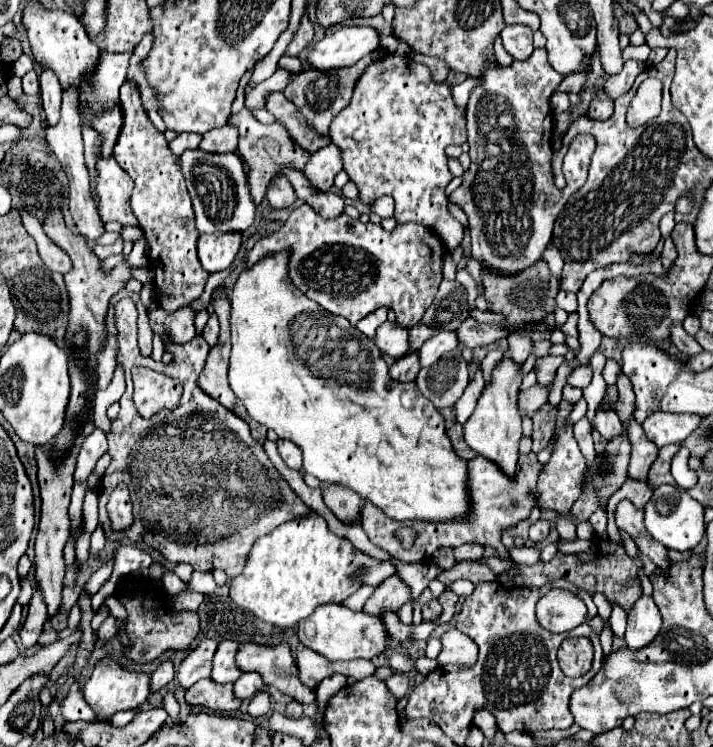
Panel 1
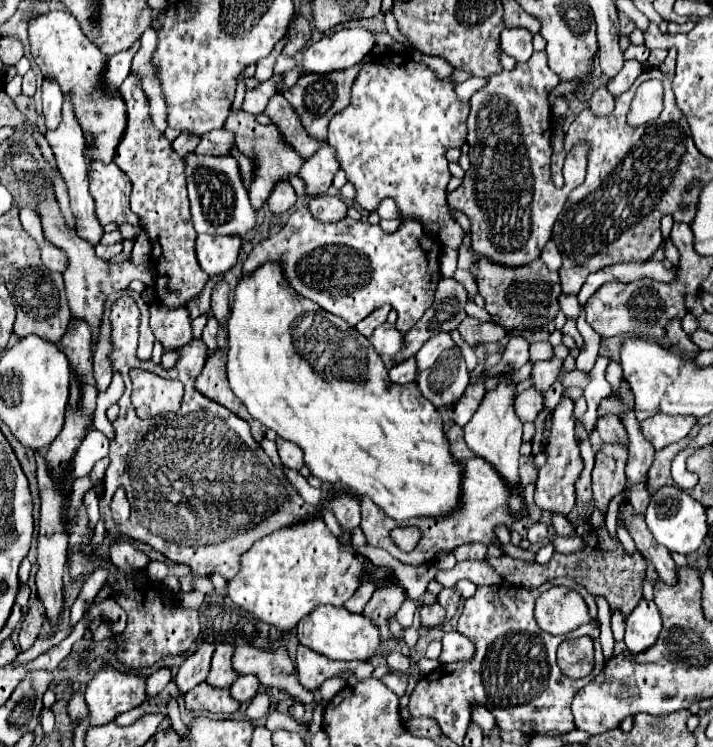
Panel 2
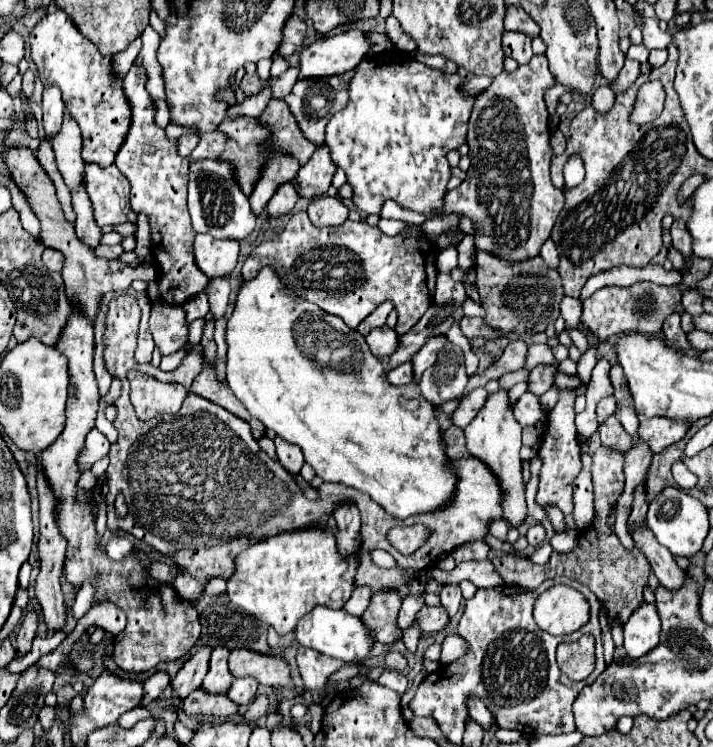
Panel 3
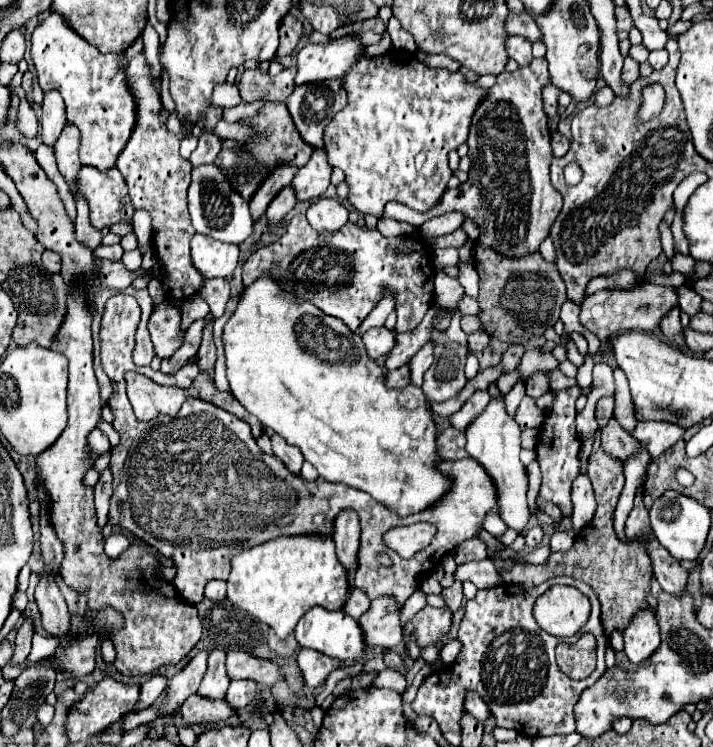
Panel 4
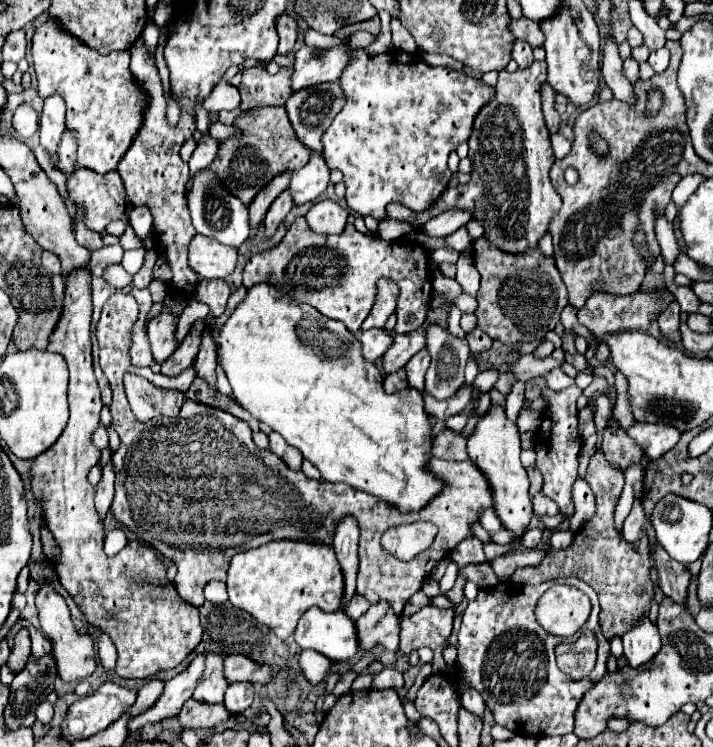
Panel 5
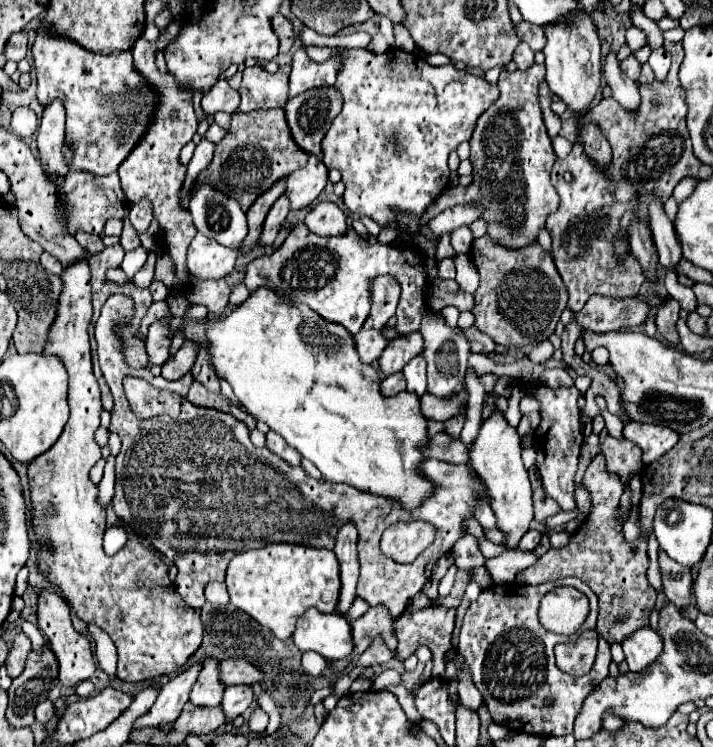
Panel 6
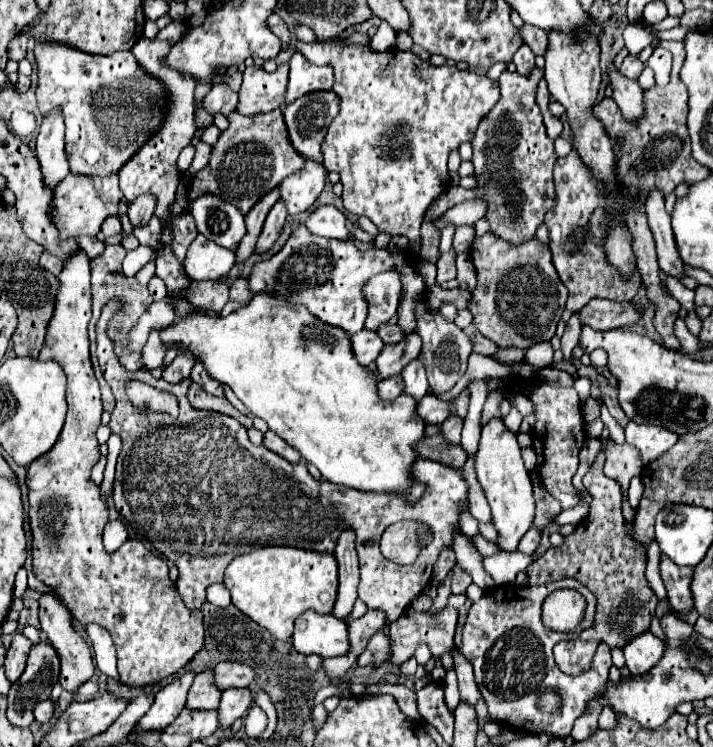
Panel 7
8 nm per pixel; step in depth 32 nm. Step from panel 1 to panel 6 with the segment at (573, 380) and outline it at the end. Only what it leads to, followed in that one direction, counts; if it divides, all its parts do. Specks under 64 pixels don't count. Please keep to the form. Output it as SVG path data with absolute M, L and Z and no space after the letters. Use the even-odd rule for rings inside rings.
M554 368L544 371L540 376L540 380L553 389L573 385L574 383L573 379L565 373L565 371L562 371L562 368Z

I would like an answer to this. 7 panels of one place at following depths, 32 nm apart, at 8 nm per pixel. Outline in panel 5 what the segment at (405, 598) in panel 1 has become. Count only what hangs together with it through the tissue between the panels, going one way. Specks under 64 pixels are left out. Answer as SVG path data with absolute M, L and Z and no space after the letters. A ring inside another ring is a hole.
M388 600L374 602L366 614L356 620L356 630L360 632L360 654L372 650L374 646L384 646L396 652L400 644L400 616L392 610Z

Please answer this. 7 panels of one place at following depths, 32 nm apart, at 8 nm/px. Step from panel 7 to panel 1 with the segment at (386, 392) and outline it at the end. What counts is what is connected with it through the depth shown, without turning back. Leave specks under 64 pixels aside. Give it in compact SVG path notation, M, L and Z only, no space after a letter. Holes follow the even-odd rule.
M410 352L408 356L402 356L398 358L392 366L390 366L390 374L394 380L400 380L400 382L412 382L416 378L420 370L420 358L418 358L418 352Z

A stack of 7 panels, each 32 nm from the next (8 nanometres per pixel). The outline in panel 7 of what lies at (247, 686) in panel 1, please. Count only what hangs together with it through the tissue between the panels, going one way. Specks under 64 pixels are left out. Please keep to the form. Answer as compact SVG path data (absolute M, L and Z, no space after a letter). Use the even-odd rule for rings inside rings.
M228 688L224 694L222 694L222 700L220 700L220 726L222 728L228 728L234 724L236 718L244 716L246 710L252 706L252 692L248 688Z

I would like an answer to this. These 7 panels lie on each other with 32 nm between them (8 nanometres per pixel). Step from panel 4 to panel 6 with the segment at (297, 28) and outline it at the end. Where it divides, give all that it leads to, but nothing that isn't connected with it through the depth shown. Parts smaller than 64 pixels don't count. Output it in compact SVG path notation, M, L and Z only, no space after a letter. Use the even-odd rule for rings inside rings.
M274 16L274 28L276 28L276 34L280 38L280 52L288 52L296 40L296 32L294 32L294 26L292 22L286 18L286 16Z

